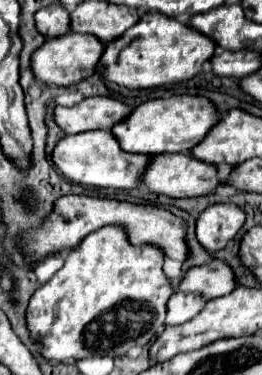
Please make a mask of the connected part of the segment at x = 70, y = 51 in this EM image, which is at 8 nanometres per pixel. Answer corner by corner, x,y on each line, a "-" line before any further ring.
67,32
65,36
57,36
51,40
45,40
41,48
37,48
31,56
31,70
39,82
45,82
49,86
71,86
81,80
85,80
89,74
95,72
95,60
103,54
103,44
95,40
95,36
79,36
73,32

